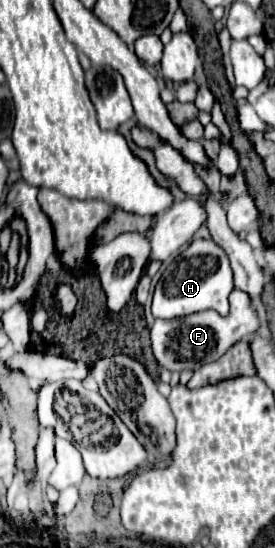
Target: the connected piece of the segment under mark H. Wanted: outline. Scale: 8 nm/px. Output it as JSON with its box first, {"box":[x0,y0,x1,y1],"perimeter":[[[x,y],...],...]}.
{"box":[152,239,234,319],"perimeter":[[[194,239],[162,273],[154,289],[152,315],[158,319],[176,319],[204,309],[228,313],[228,295],[234,289],[232,269],[224,249],[212,239]]]}

